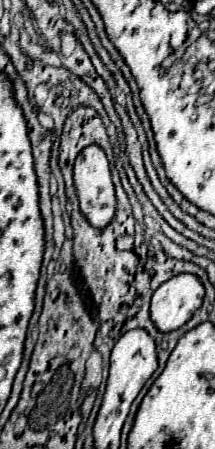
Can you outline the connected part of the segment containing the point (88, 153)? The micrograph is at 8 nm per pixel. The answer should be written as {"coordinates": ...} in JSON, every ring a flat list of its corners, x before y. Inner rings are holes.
{"coordinates":[[96,144,86,146,74,162,74,186,80,210,96,228,108,226,116,210,116,196,110,164,104,150]]}

